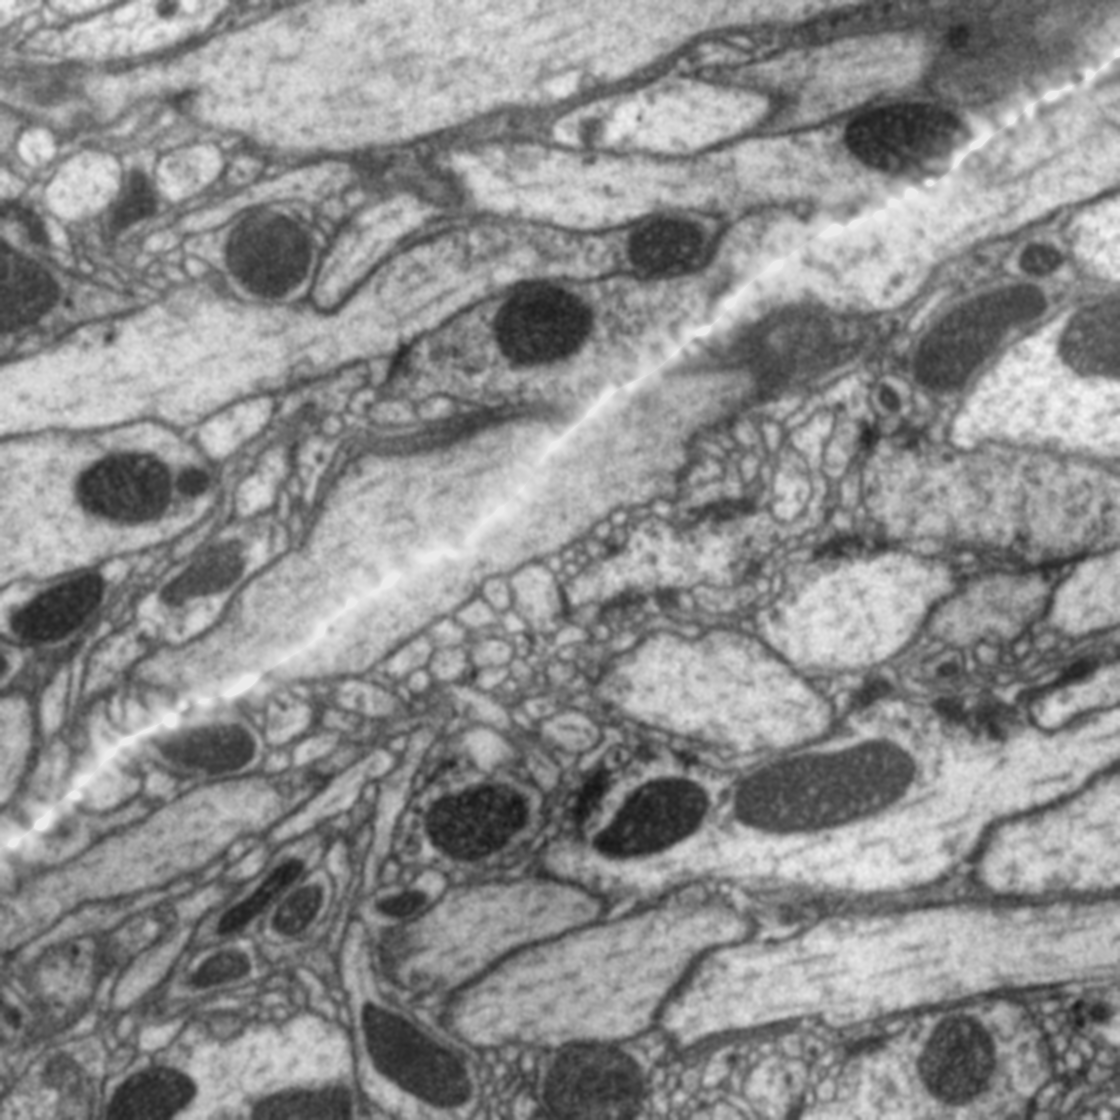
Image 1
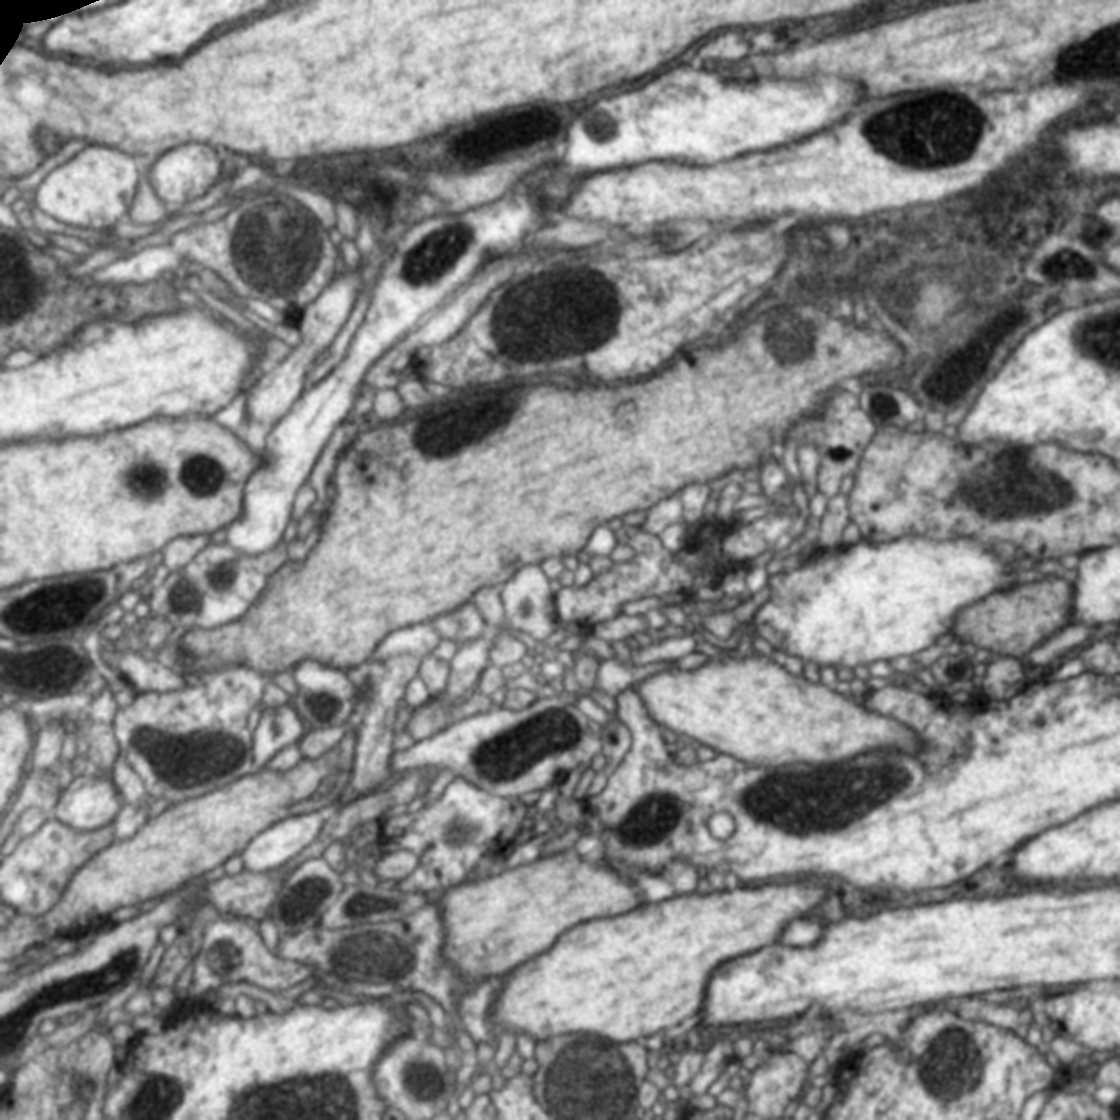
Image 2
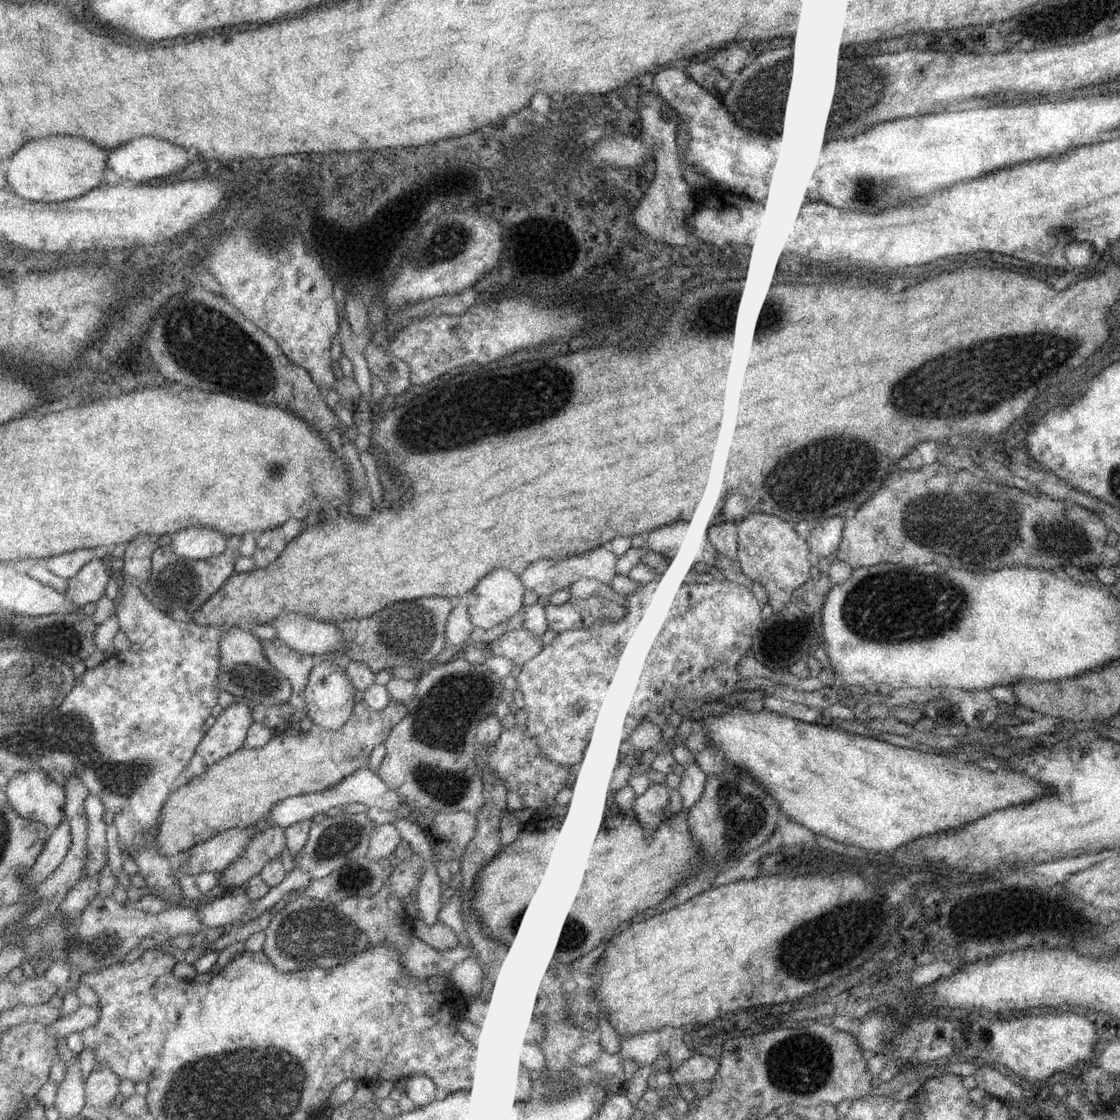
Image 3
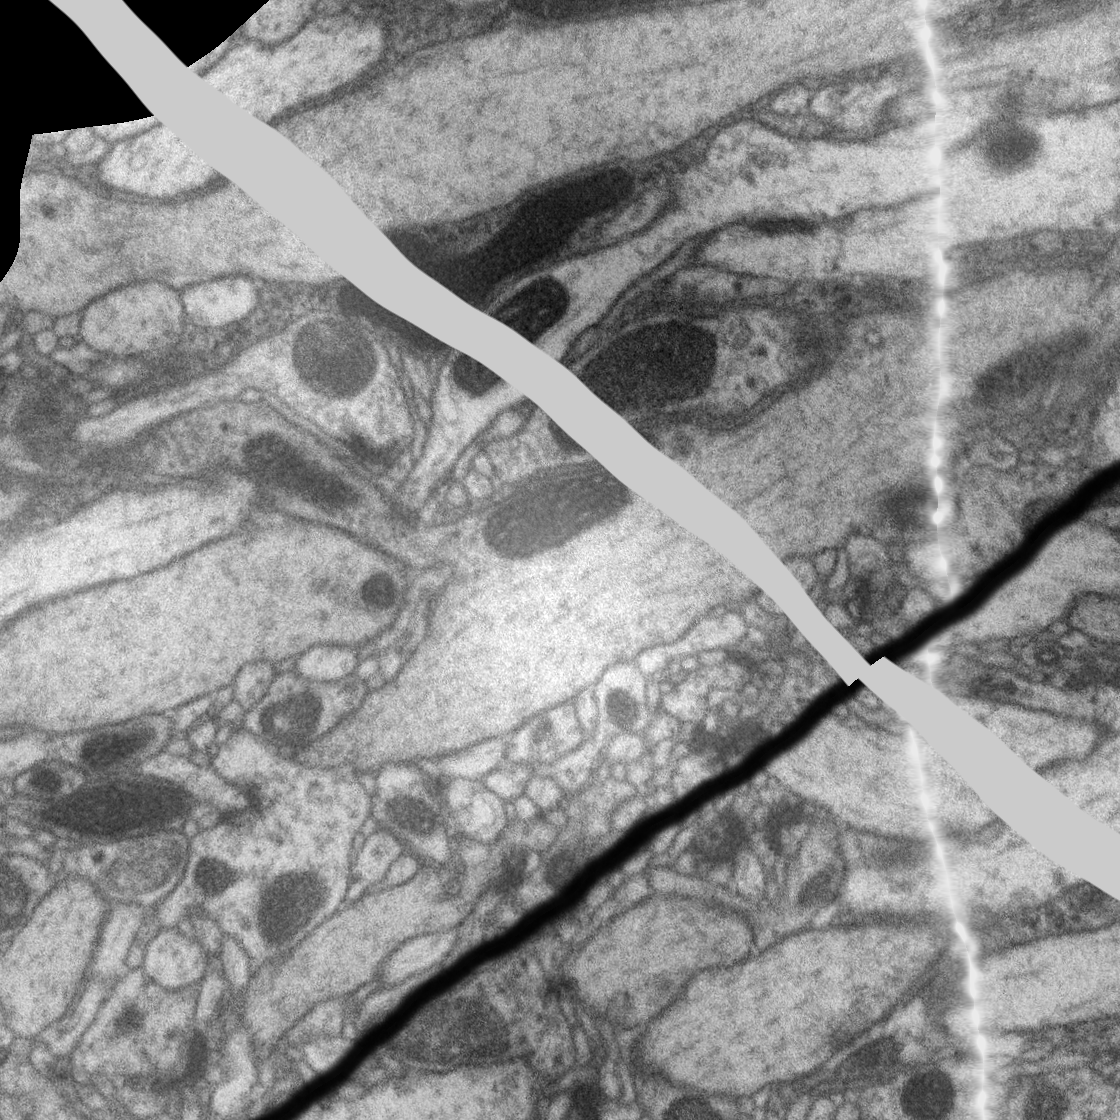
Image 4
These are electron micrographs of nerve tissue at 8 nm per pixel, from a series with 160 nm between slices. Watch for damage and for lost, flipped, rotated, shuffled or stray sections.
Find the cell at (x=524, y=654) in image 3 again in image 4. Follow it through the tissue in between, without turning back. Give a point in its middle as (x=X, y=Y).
(x=622, y=749)

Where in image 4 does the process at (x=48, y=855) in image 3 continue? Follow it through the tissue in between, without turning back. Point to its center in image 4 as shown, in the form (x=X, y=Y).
(x=211, y=987)

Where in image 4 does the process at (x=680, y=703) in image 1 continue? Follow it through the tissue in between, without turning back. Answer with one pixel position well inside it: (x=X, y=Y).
(x=861, y=776)

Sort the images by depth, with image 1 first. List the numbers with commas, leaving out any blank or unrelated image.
1, 2, 4, 3

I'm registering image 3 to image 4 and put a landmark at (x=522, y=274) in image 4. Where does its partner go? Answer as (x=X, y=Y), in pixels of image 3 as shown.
(x=437, y=208)

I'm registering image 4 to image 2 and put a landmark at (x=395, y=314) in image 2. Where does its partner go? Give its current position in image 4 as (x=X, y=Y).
(x=458, y=415)

